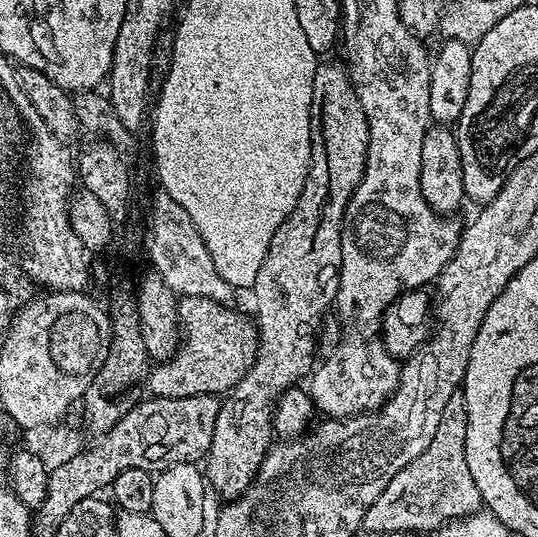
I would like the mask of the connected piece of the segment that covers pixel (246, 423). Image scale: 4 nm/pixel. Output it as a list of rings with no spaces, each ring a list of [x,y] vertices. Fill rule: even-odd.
[[[322,61],[316,69],[310,110],[310,168],[302,181],[300,201],[296,201],[292,213],[276,229],[268,245],[268,253],[264,253],[264,265],[260,265],[260,273],[256,273],[252,288],[253,314],[258,328],[258,357],[251,365],[250,372],[221,400],[211,447],[204,458],[204,475],[209,486],[213,490],[215,487],[226,501],[237,499],[250,488],[264,457],[270,452],[276,435],[274,410],[278,396],[311,374],[316,363],[319,327],[338,294],[338,274],[342,268],[342,222],[348,201],[354,196],[366,168],[370,140],[368,121],[350,83],[350,72],[341,62],[338,63]]]

